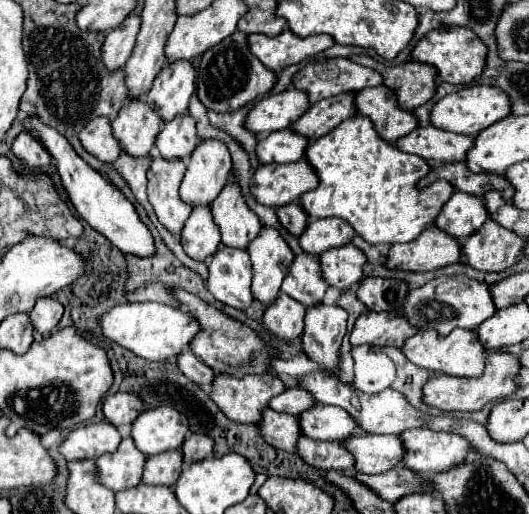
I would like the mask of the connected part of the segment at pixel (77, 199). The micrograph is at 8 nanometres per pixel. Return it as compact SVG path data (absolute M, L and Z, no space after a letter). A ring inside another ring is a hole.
M32 117L30 133L40 137L40 141L44 141L50 155L56 159L56 167L58 167L62 185L64 185L72 205L76 207L78 215L90 227L94 227L98 233L102 233L112 245L116 245L124 253L130 253L130 255L136 255L136 257L156 255L156 245L154 245L154 237L152 237L150 229L142 223L140 215L136 213L136 207L126 199L126 195L114 183L110 183L104 175L100 175L96 169L92 169L74 151L74 147L68 143L68 139L62 133L58 133L56 129L52 129L48 125L42 125L38 117Z

